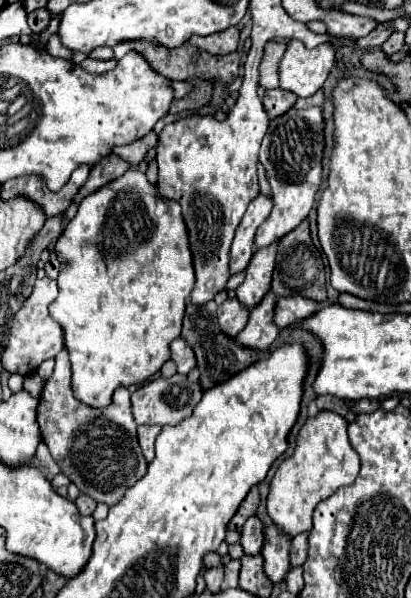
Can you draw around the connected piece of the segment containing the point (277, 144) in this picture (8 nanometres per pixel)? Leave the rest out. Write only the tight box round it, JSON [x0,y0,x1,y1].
[256,107,324,247]

